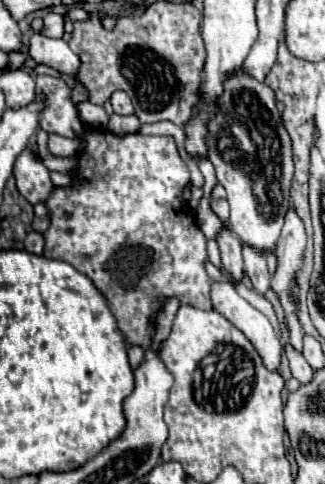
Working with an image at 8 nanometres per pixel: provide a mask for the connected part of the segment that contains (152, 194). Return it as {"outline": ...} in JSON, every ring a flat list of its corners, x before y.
{"outline":[[37,75,37,91,45,93,47,95,47,105,41,113,41,129,47,131,47,133,55,133,55,135,61,135,61,137,69,137,69,139,79,139,83,143,81,151,79,151,79,157,77,157,77,171,75,171,75,177,71,181,71,185,67,187,55,187,53,193,49,195,49,199,45,201,47,209,49,209,49,217,51,217,51,225,47,229,47,233,43,233,43,239,45,239,45,251,43,255,49,257,49,259,61,259,61,261,67,261,69,265,73,265,79,273,87,275,93,285,101,291,101,295,107,299,107,305,111,309,111,313,115,315,117,319,117,325,125,337,125,345,131,347,131,345,139,345,141,349,149,349,151,343,153,343,153,333,155,333,155,327,157,327,157,313,159,313,159,301,157,297,163,295,165,299,171,299,171,297,177,297,183,305,191,305,191,307,197,307,197,309,203,309,203,311,211,311,211,297,209,297,209,291,211,291,211,279,205,271,205,261,207,261,207,239,205,235,201,233,201,229,197,227,195,223,195,217,193,217,193,211,191,209,185,209,185,203,183,203,183,189,189,185,189,169,187,165,183,163,183,159,179,157,179,151,175,147,175,139,173,137,149,137,149,135,141,135,141,133,135,133,135,135,115,135,107,129,89,129,81,123,79,119,79,113,77,113,77,107,73,105,71,101,71,89,67,87,67,83,61,79,61,77,51,77,51,75]]}

